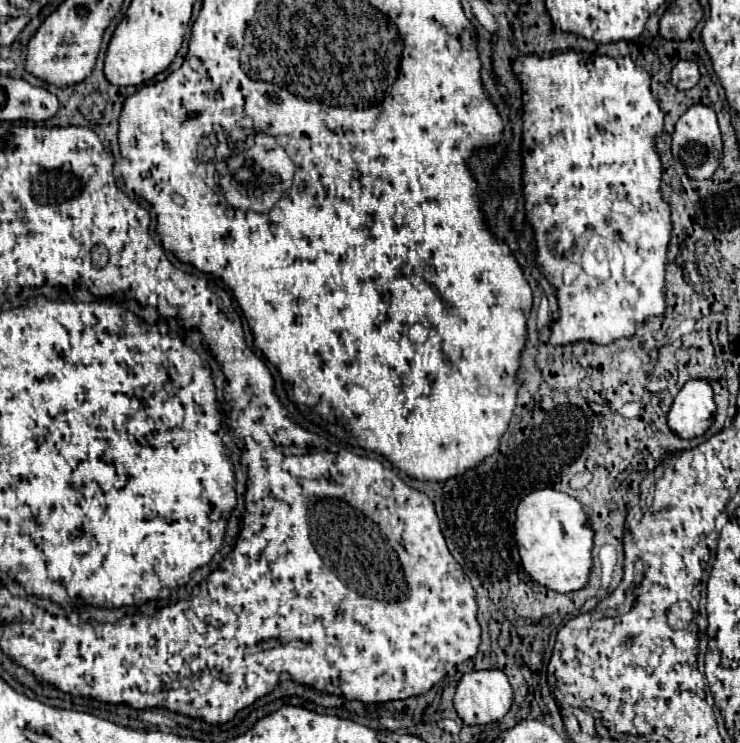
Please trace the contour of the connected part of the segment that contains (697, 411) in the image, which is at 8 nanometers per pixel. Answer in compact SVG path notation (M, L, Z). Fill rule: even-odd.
M705 378L689 380L673 400L669 410L669 428L681 438L703 436L713 424L715 394Z

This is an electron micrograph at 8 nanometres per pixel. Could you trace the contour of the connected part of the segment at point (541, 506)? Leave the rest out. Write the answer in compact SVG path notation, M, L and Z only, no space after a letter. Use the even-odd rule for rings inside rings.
M553 488L535 490L517 506L515 540L519 546L523 568L541 586L567 594L585 586L591 570L593 530L585 526L581 504Z

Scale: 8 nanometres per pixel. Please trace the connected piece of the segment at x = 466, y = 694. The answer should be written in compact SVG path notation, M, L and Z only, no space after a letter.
M501 670L465 674L455 692L455 710L469 724L491 724L503 718L513 702L513 690Z

